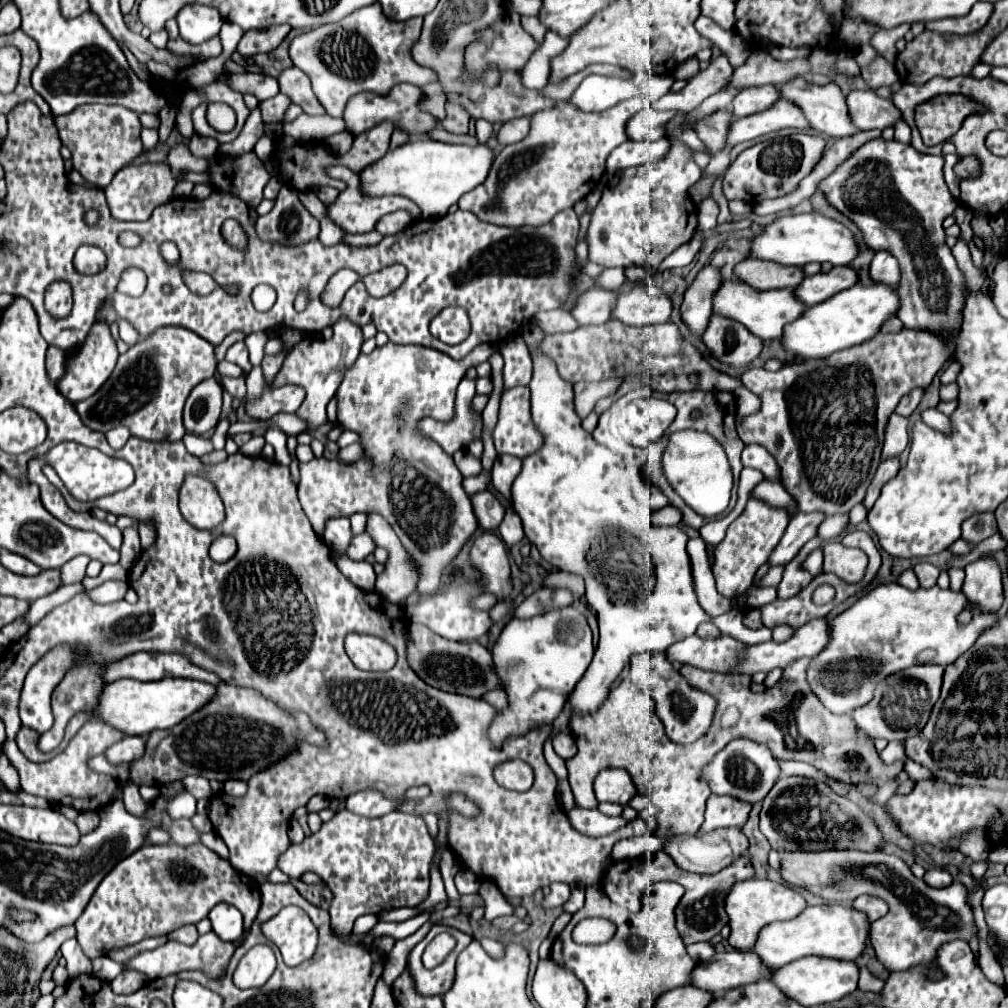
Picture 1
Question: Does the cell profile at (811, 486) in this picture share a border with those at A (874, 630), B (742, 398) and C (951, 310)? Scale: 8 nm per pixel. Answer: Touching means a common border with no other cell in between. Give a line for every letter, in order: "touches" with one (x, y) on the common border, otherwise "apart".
A: apart
B: touches (756, 396)
C: touches (929, 331)

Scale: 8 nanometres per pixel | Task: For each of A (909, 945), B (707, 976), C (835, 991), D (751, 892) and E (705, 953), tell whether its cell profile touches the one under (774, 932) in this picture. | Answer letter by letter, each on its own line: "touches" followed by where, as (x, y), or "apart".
A: touches (869, 930)
B: touches (760, 960)
C: touches (814, 955)
D: touches (771, 922)
E: apart

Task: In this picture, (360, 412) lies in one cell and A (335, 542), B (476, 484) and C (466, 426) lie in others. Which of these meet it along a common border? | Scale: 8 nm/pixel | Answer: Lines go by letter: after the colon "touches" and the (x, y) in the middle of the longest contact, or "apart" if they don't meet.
A: touches (330, 519)
B: touches (464, 489)
C: touches (442, 420)

